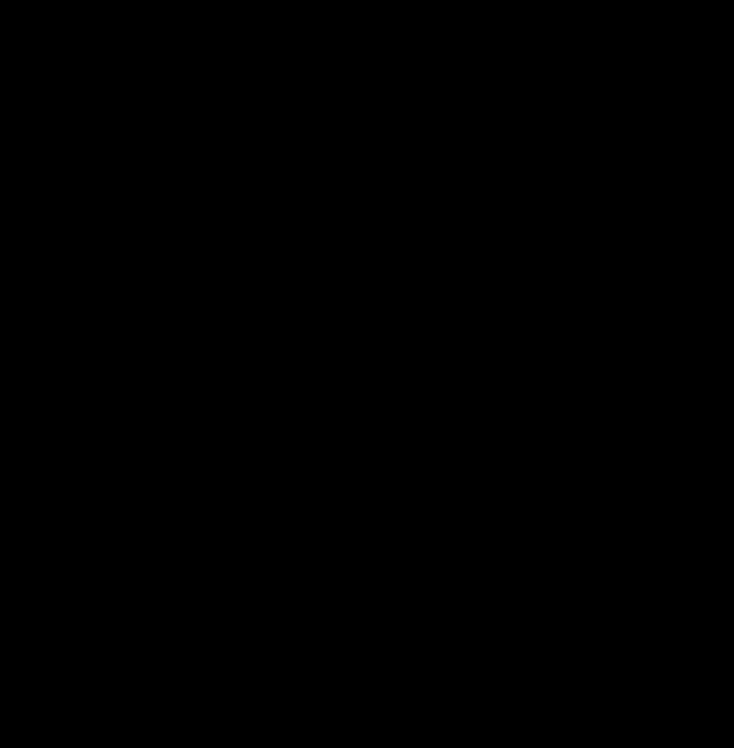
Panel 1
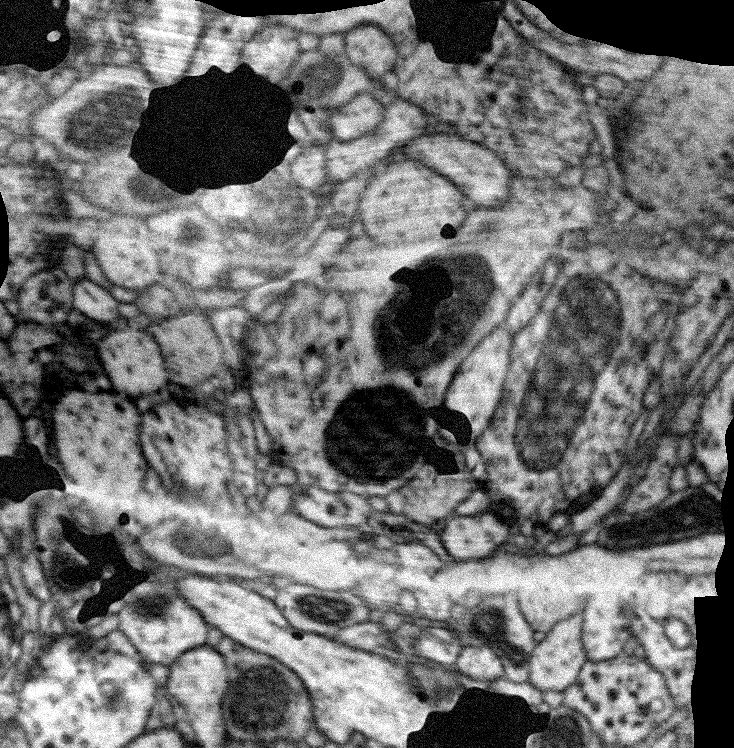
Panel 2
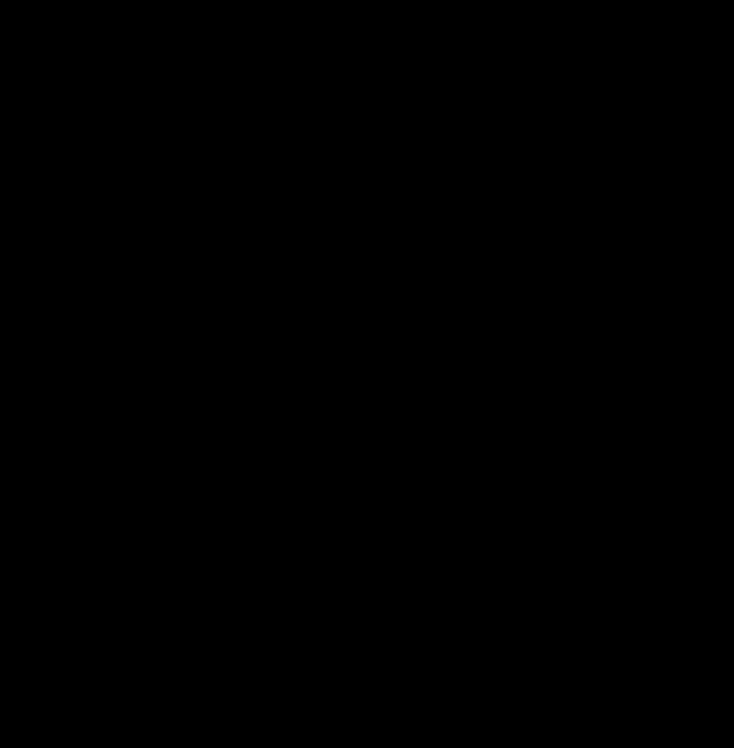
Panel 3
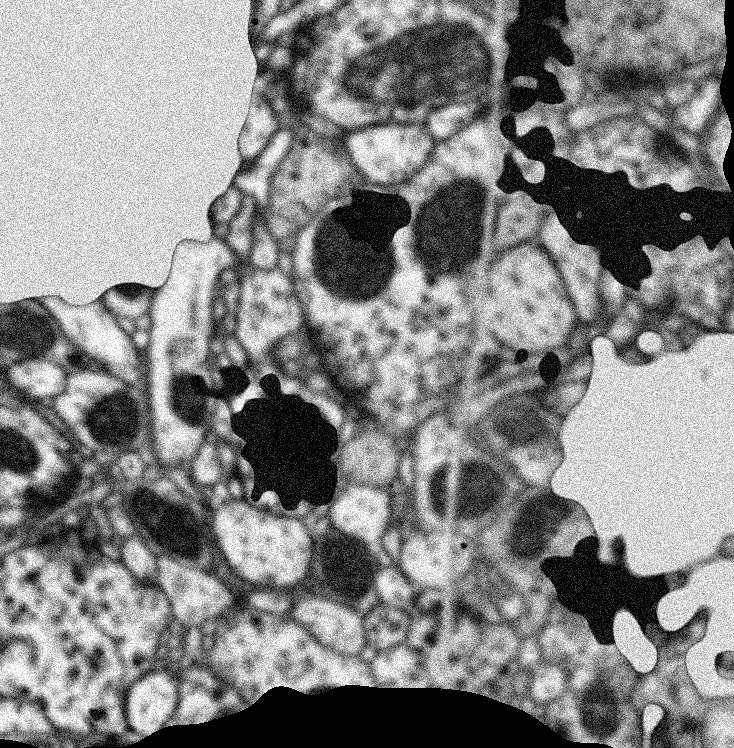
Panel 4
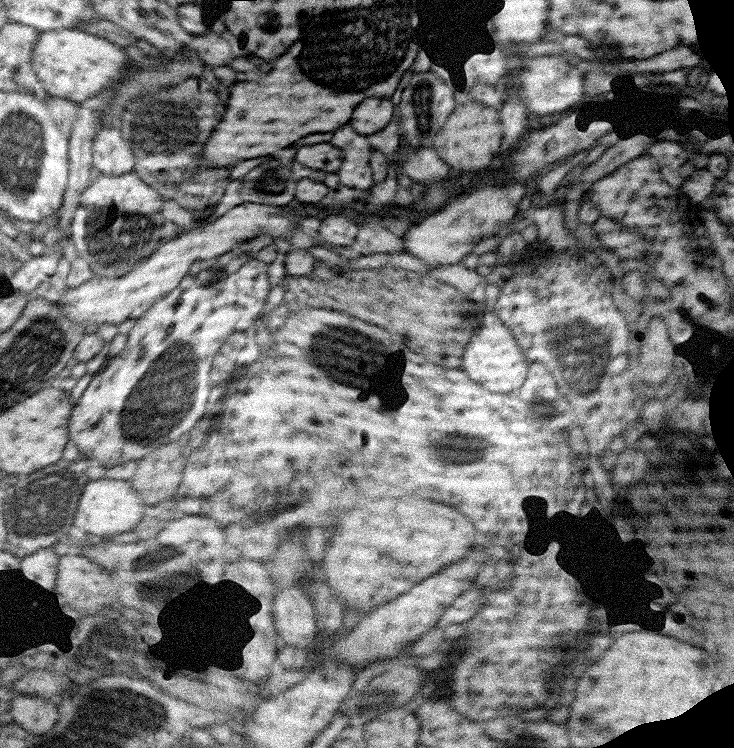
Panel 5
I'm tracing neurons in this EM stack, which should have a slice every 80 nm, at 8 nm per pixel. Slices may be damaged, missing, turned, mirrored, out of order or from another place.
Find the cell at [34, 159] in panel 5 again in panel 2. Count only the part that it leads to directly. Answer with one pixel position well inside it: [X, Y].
[79, 707]

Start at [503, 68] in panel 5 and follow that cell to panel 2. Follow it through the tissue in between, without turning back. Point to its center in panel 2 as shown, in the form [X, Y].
[557, 661]

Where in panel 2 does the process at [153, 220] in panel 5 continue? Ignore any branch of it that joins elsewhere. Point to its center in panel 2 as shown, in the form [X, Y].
[164, 627]

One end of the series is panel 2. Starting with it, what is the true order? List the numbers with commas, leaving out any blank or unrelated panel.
2, 4, 5

